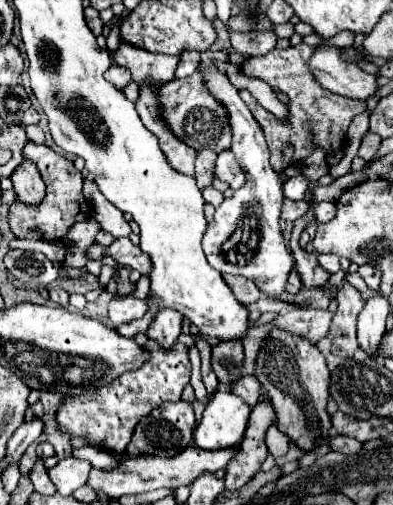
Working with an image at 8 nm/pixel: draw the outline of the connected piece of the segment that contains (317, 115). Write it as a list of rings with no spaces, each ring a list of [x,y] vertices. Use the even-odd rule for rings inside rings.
[[[300,43],[300,45],[288,47],[284,51],[272,49],[266,55],[250,57],[250,61],[242,67],[244,75],[260,77],[268,85],[278,87],[280,91],[284,91],[290,97],[290,111],[294,113],[294,115],[290,115],[290,123],[286,125],[286,123],[280,123],[280,121],[272,119],[276,131],[264,131],[268,147],[270,147],[270,153],[272,153],[270,155],[270,163],[272,163],[272,167],[276,171],[280,171],[280,151],[288,143],[294,145],[294,159],[292,159],[292,163],[308,157],[316,145],[324,147],[326,153],[340,151],[342,145],[344,145],[344,135],[346,135],[348,125],[352,123],[352,119],[358,113],[366,111],[366,101],[340,97],[340,95],[328,93],[322,87],[318,87],[318,83],[312,79],[312,73],[308,71],[308,57],[310,55],[312,55],[312,47]]]

